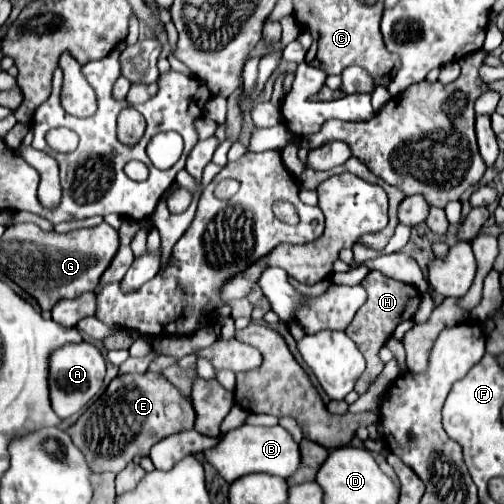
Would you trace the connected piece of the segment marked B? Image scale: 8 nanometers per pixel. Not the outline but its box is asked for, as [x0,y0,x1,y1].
[205,425,301,483]

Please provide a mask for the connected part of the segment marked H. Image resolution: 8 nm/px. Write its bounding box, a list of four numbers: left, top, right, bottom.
[345,271,421,381]

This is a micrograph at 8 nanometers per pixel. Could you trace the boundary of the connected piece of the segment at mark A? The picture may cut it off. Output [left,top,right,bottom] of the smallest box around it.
[51,343,105,419]

